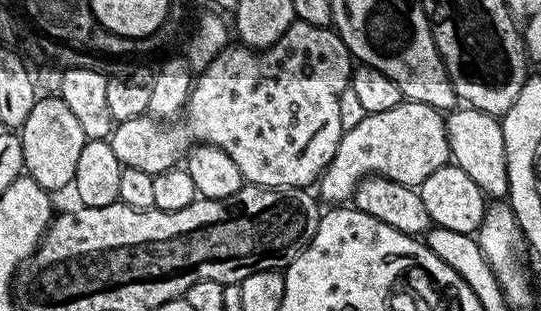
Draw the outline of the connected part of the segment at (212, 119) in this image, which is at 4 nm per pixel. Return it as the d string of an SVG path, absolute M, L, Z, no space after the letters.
M297 19L288 27L286 34L282 34L282 38L269 48L235 47L221 49L204 71L195 77L184 111L175 122L143 114L113 127L110 143L121 166L146 170L146 174L157 176L162 174L162 170L177 167L185 159L189 148L213 144L230 154L234 166L238 166L249 184L263 188L307 189L319 181L345 133L339 117L339 96L350 87L350 57L342 38L331 27Z

